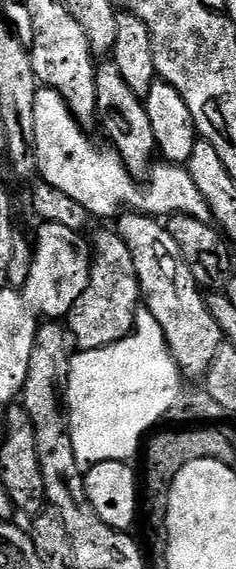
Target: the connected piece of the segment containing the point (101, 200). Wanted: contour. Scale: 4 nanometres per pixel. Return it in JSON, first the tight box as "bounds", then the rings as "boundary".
{"bounds":[34,88,211,221],"boundary":[[[39,88],[36,95],[34,120],[36,130],[36,159],[38,160],[38,171],[41,180],[47,185],[56,187],[56,191],[64,191],[64,195],[69,195],[71,199],[76,199],[76,203],[81,203],[89,211],[91,218],[110,217],[110,219],[114,219],[117,218],[119,213],[129,207],[131,210],[140,213],[149,213],[150,216],[159,219],[169,219],[176,213],[183,213],[184,215],[192,215],[201,221],[211,220],[208,203],[204,199],[204,195],[200,195],[196,183],[192,183],[192,175],[189,168],[169,163],[158,163],[150,170],[148,180],[145,183],[139,183],[124,167],[120,155],[113,147],[101,149],[86,134],[89,132],[84,128],[82,122],[77,117],[74,117],[68,107],[68,103],[64,103],[62,96],[54,89]]]}

